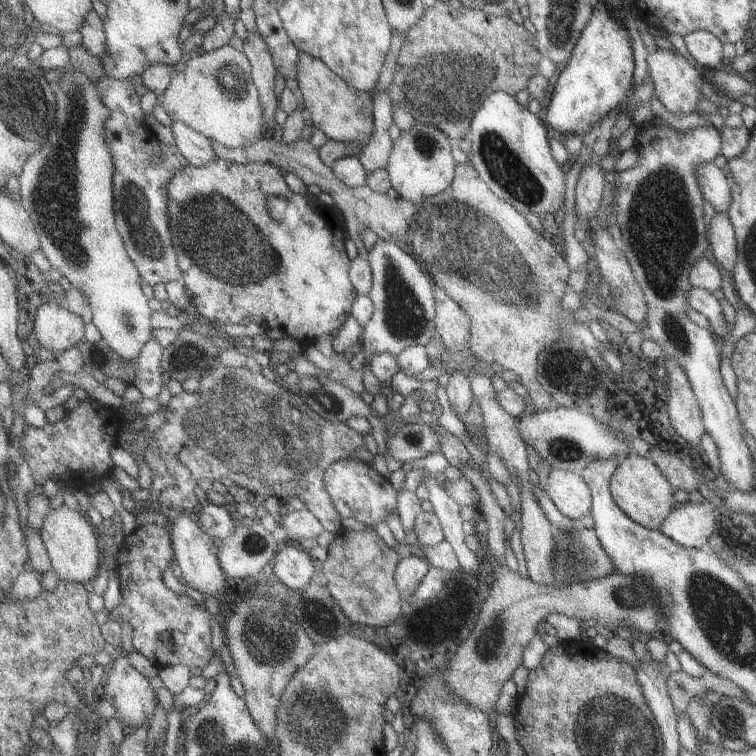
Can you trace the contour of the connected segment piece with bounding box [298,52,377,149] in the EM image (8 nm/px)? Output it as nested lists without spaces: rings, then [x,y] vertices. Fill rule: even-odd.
[[[301,52],[299,66],[299,87],[304,96],[305,107],[313,118],[314,126],[330,136],[330,140],[344,144],[360,144],[363,149],[377,133],[374,97],[371,92],[365,92],[350,86],[341,75],[338,75],[326,62]]]

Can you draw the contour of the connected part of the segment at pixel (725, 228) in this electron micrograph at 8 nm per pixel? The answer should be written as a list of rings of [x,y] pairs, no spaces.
[[[716,212],[707,229],[709,256],[715,259],[719,268],[732,272],[738,258],[738,244],[729,215]]]

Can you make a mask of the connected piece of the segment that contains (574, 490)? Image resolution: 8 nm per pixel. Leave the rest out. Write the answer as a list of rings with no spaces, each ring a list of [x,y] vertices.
[[[550,468],[548,473],[546,495],[560,513],[579,523],[591,512],[590,488],[576,473],[558,468]]]

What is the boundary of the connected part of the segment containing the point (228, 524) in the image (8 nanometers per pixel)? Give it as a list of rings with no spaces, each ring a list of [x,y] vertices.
[[[210,502],[202,506],[198,513],[199,523],[211,538],[225,541],[236,532],[238,524],[234,522],[233,514],[228,512],[226,506]]]

